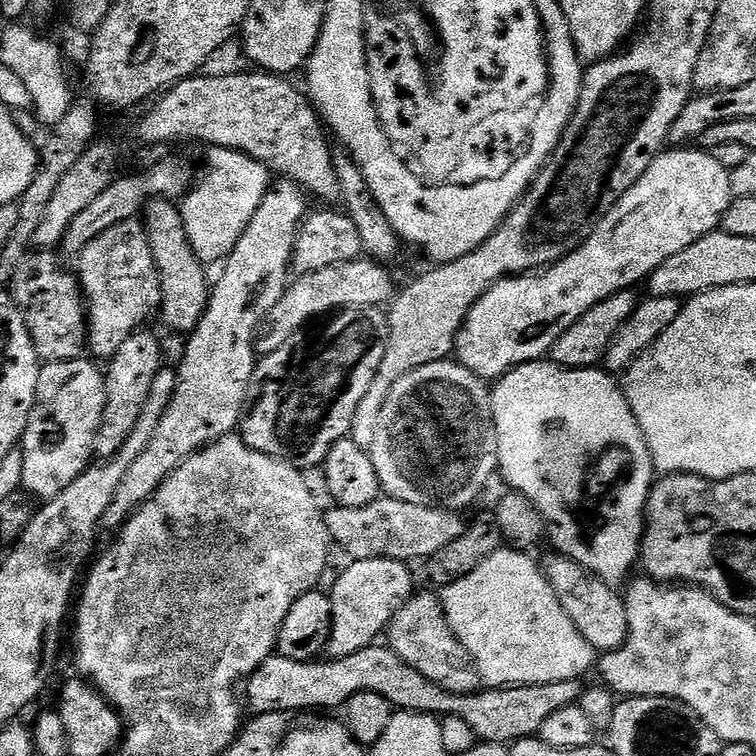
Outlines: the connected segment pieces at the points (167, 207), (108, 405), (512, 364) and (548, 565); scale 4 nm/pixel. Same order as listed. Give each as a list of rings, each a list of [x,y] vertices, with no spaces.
[[[157,198],[144,205],[142,223],[150,242],[150,254],[154,254],[154,266],[158,270],[158,282],[162,290],[159,315],[176,332],[191,334],[198,326],[208,305],[210,280],[204,277],[205,265],[194,254],[190,238],[184,229],[184,219],[173,201]]]
[[[141,330],[126,338],[126,342],[122,342],[122,346],[118,346],[118,350],[107,361],[104,372],[106,402],[102,410],[102,426],[96,439],[97,457],[111,458],[118,454],[118,450],[122,450],[126,438],[130,438],[130,430],[134,430],[134,425],[138,423],[138,414],[142,414],[150,386],[165,363],[159,338],[148,331]]]
[[[688,150],[661,151],[656,160],[650,162],[646,174],[642,174],[642,178],[638,178],[638,182],[634,182],[634,186],[630,186],[630,190],[626,190],[618,202],[614,202],[606,218],[598,222],[590,238],[586,238],[578,250],[535,274],[507,276],[490,286],[486,294],[474,302],[458,330],[454,353],[456,363],[485,382],[495,382],[520,364],[530,364],[547,357],[554,342],[558,342],[558,338],[566,334],[566,330],[570,330],[570,326],[574,326],[574,322],[578,322],[586,310],[598,306],[598,302],[614,294],[635,289],[635,284],[643,285],[652,272],[666,262],[666,258],[674,258],[674,254],[686,250],[686,246],[694,246],[698,238],[717,231],[734,199],[729,169],[722,167],[711,151],[684,151]]]
[[[552,554],[548,561],[543,561],[542,567],[554,594],[558,594],[558,602],[562,602],[566,614],[570,614],[574,626],[592,648],[605,653],[613,652],[624,644],[628,636],[628,619],[621,593],[613,585],[593,576],[581,564],[561,554]]]

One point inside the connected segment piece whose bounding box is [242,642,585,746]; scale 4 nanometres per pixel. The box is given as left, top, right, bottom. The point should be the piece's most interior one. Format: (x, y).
(502, 715)

